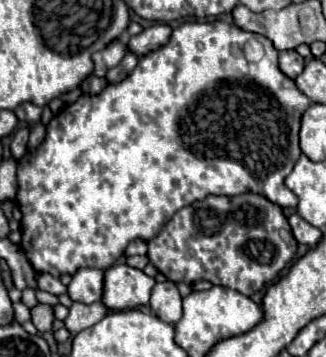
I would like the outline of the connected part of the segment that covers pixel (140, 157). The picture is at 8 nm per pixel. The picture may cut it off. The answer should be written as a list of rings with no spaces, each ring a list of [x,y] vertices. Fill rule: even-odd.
[[[208,21],[208,23],[184,23],[178,29],[174,29],[170,41],[162,45],[160,49],[140,57],[136,69],[120,83],[108,83],[106,89],[98,95],[82,95],[72,105],[64,107],[58,115],[54,115],[48,123],[48,133],[44,141],[36,147],[36,151],[30,151],[22,157],[16,171],[18,181],[18,193],[16,203],[22,211],[22,249],[26,251],[32,267],[38,273],[50,273],[54,277],[60,277],[62,273],[76,273],[80,267],[98,267],[108,269],[112,267],[126,251],[126,245],[134,239],[150,241],[154,233],[182,207],[208,197],[208,195],[240,195],[240,193],[260,193],[268,197],[272,203],[280,207],[296,207],[298,197],[284,185],[284,179],[290,175],[294,163],[300,157],[300,145],[298,145],[298,131],[300,131],[300,119],[302,113],[310,107],[310,99],[296,87],[296,83],[286,77],[278,67],[278,51],[272,45],[270,39],[262,35],[248,33],[240,29],[234,23],[226,21]],[[250,39],[258,39],[264,45],[264,59],[258,63],[246,61],[244,57],[244,45]]]

